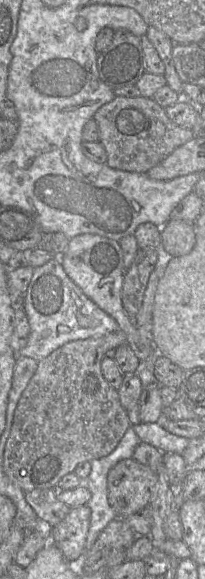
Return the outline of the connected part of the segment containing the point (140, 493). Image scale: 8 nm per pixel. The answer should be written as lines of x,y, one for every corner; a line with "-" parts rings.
135,459
119,461
108,472
108,501
117,517
148,507
155,492
158,475

